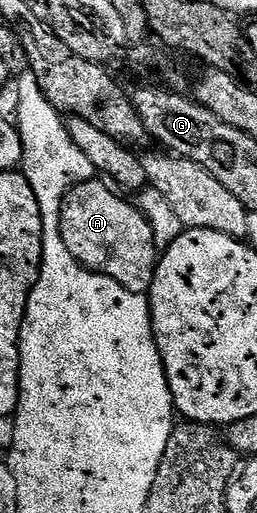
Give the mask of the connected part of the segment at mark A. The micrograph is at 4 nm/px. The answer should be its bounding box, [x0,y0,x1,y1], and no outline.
[61,177,159,293]

